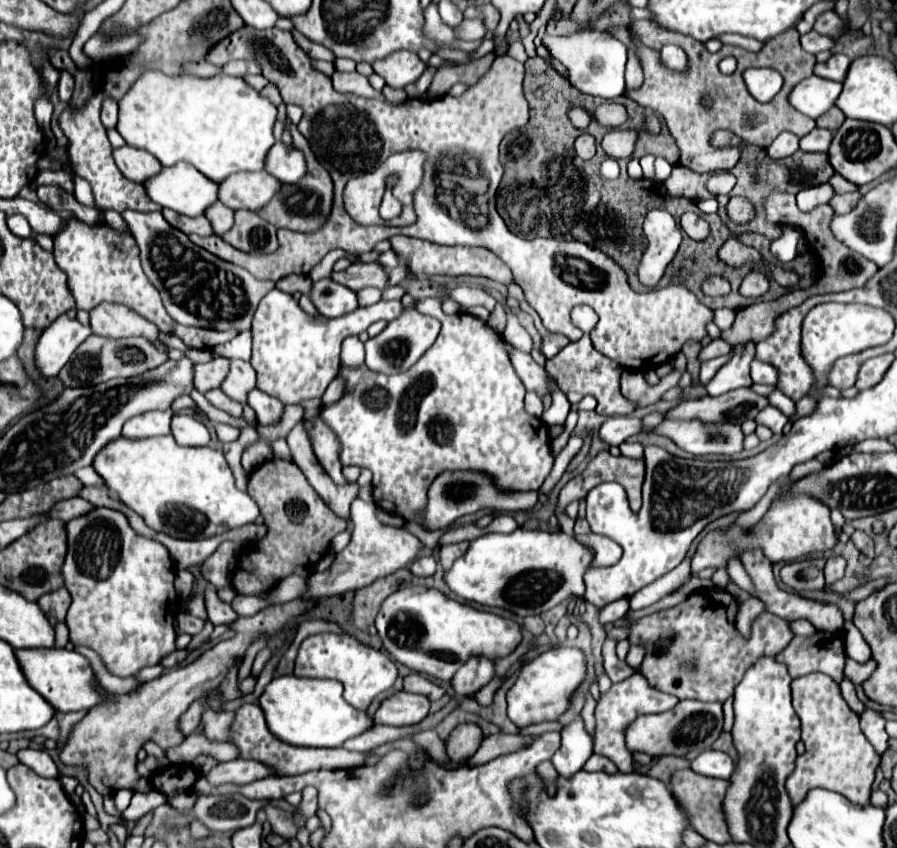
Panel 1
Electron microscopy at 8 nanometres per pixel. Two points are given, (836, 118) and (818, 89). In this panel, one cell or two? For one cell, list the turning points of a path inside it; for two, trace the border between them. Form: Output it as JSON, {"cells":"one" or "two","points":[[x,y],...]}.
{"cells":"two","points":[[816,120],[817,118],[823,116],[823,114],[825,114],[827,110],[830,110],[831,108],[833,108],[833,106],[835,106]]}

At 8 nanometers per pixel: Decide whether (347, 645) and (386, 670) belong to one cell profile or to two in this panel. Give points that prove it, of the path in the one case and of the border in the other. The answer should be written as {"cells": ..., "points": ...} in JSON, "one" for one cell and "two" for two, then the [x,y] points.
{"cells":"one","points":[[346,645]]}

